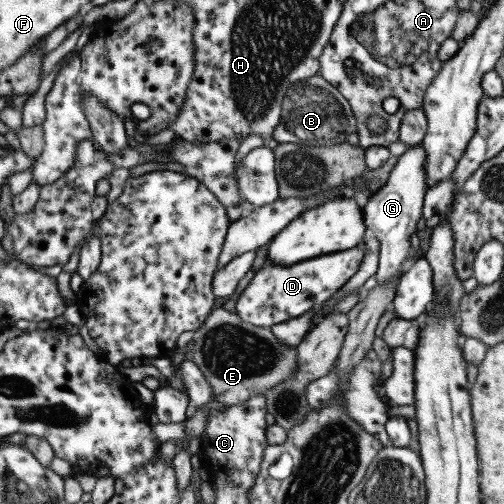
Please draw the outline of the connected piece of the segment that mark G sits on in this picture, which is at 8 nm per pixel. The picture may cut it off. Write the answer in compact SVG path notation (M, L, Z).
M422 144L408 146L406 152L398 157L396 166L390 172L384 187L378 189L368 200L361 202L364 224L380 240L379 265L376 273L377 284L400 276L409 267L408 256L412 249L410 236L416 232L418 222L423 216L423 200L430 187L426 178L426 152Z

